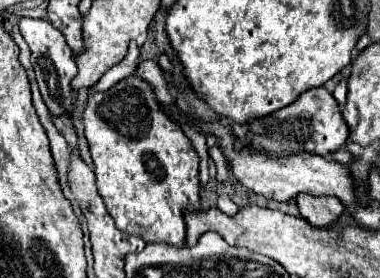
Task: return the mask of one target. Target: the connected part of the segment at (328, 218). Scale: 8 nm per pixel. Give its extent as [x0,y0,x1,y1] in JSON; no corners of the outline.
[296,195,344,227]

